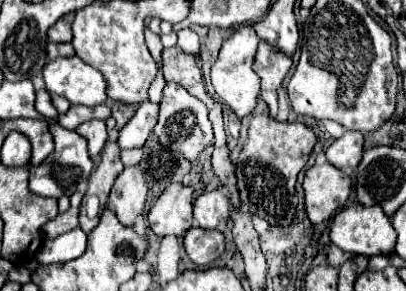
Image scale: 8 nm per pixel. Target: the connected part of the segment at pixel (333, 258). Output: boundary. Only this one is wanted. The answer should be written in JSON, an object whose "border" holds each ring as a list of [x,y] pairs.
{"border":[[[330,245],[330,247],[328,247],[328,263],[330,263],[332,267],[340,267],[340,265],[342,265],[344,261],[348,261],[350,257],[354,257],[354,255],[338,249],[336,245]]]}

